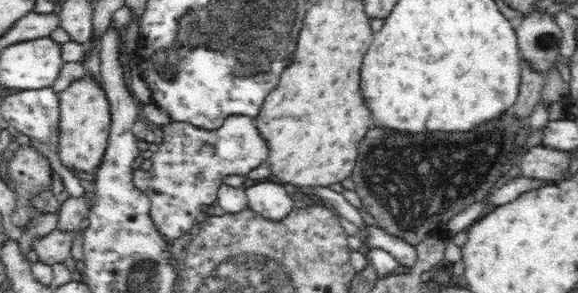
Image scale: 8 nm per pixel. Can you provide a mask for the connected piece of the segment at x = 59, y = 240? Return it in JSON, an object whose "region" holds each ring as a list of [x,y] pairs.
{"region":[[[57,229],[34,241],[33,249],[38,255],[38,261],[48,265],[63,263],[71,257],[74,238],[78,233],[78,231],[64,232]]]}

